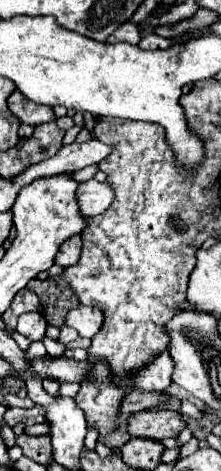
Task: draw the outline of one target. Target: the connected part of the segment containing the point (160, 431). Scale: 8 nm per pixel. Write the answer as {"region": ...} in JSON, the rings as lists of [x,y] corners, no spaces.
{"region":[[[147,409],[131,415],[127,429],[133,437],[161,441],[167,437],[177,437],[183,427],[185,421],[181,419],[181,413],[169,409]]]}

